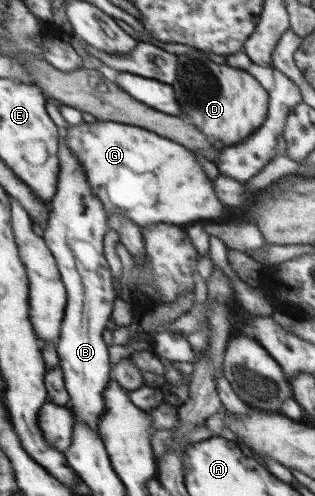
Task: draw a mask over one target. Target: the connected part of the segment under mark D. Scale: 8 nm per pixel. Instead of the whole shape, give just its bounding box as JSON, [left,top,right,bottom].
[171,50,269,147]

